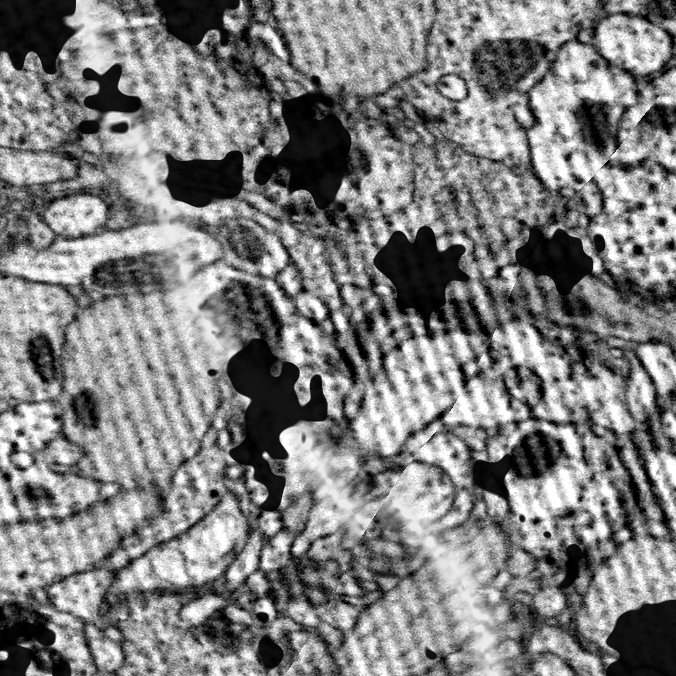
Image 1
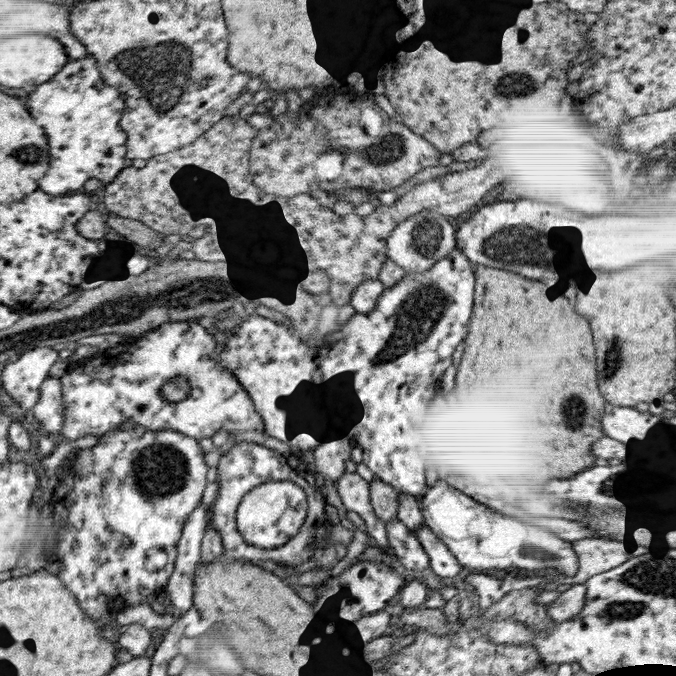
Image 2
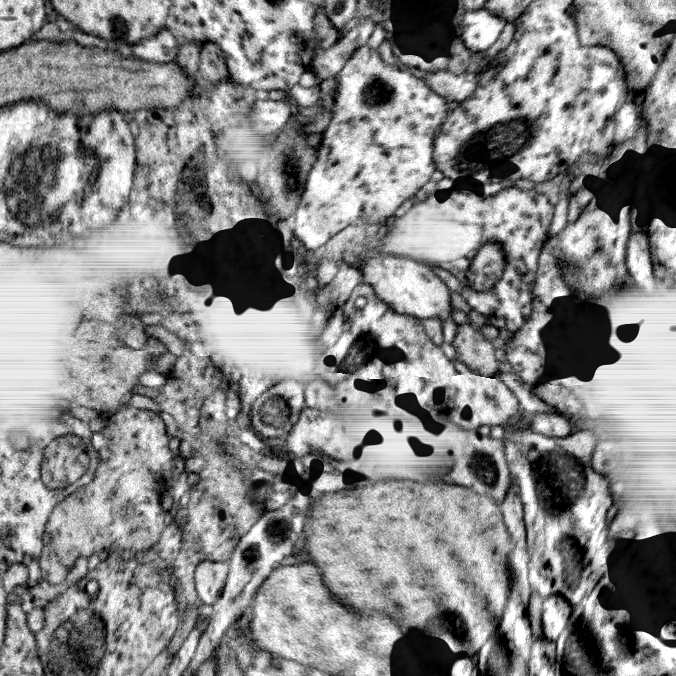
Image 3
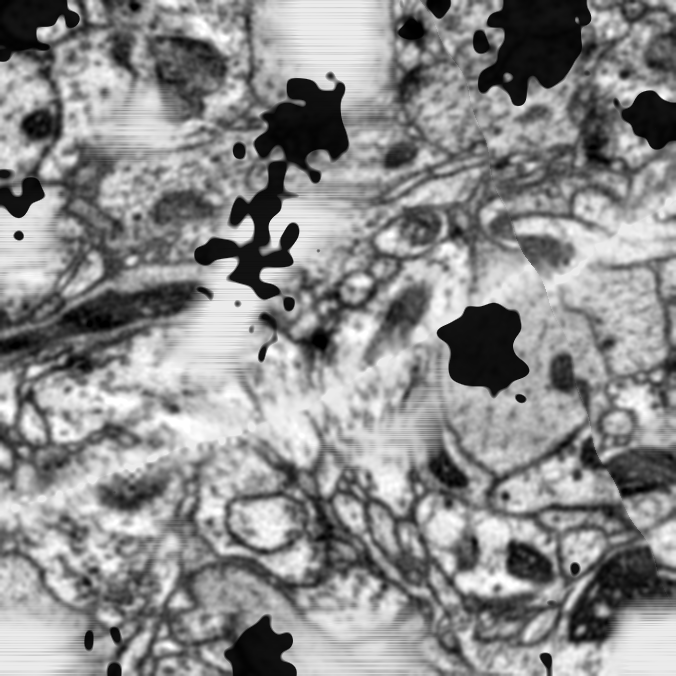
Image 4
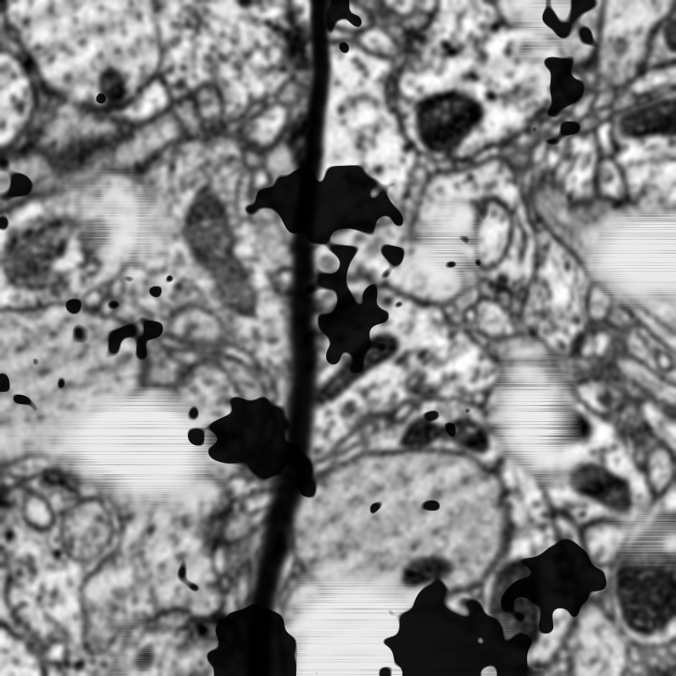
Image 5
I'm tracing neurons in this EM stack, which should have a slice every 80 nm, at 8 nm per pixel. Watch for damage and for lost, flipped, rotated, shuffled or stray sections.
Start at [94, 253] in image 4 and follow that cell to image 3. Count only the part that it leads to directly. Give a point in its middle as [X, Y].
[267, 117]

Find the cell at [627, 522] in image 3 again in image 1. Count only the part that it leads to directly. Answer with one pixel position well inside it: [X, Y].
[109, 655]

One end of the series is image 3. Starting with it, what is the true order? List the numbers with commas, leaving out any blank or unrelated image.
3, 5, 4, 2, 1

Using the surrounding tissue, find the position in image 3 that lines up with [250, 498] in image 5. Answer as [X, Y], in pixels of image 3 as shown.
[199, 460]

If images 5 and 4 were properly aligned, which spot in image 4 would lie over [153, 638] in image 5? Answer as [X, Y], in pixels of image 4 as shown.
[588, 85]

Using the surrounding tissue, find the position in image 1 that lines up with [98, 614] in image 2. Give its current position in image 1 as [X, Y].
[587, 577]

